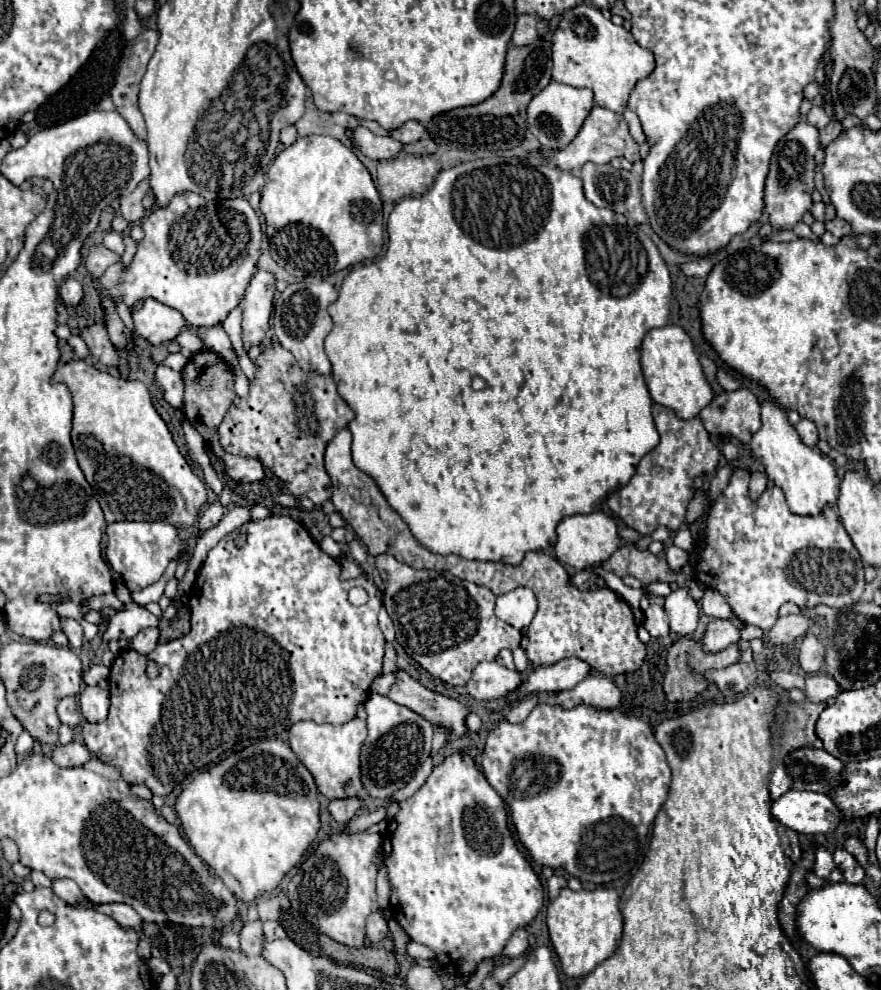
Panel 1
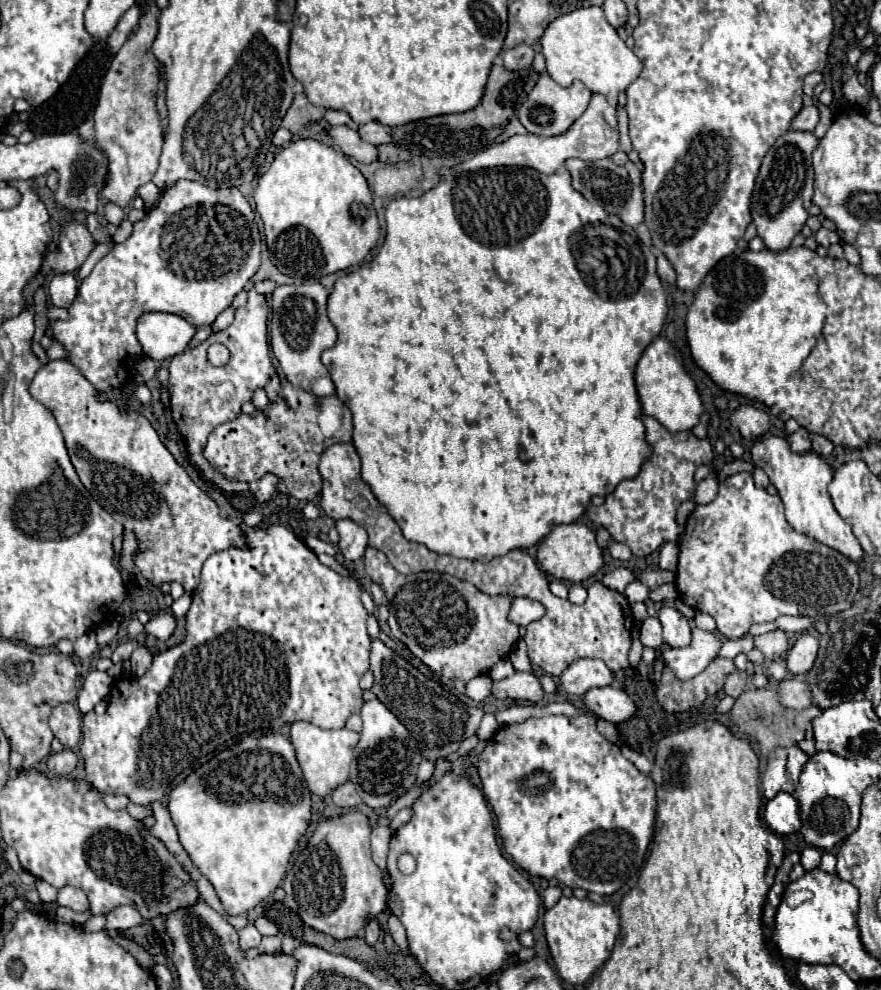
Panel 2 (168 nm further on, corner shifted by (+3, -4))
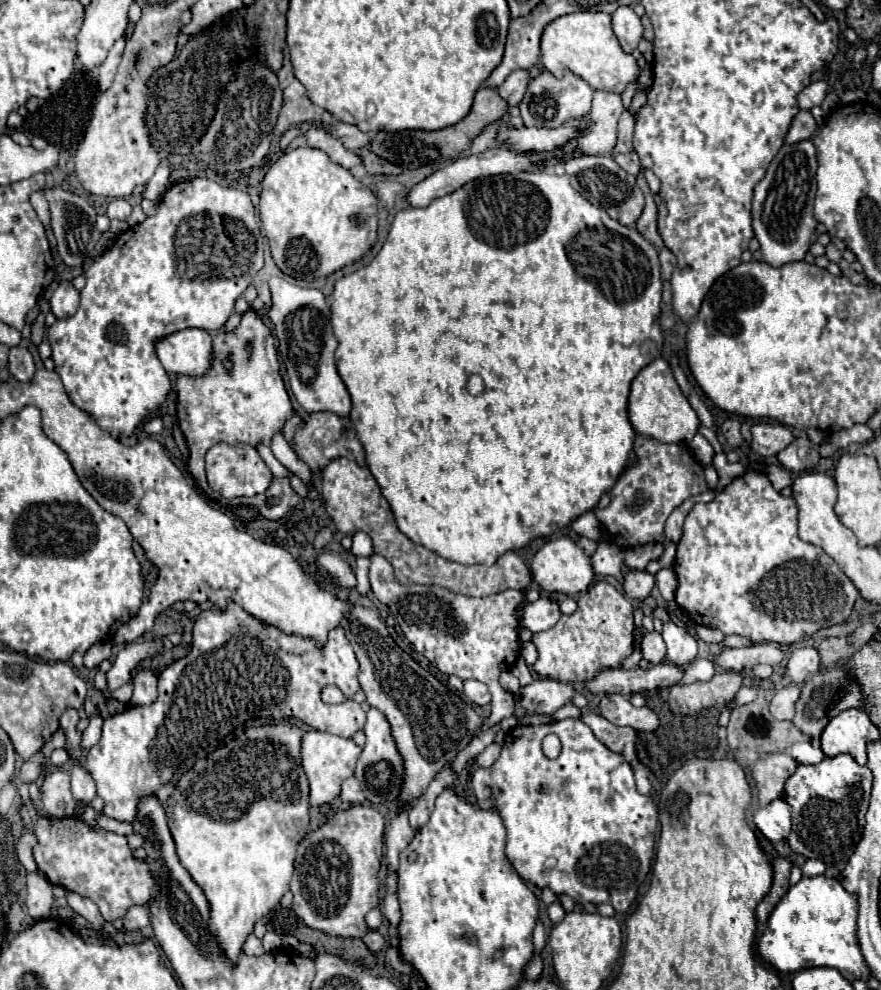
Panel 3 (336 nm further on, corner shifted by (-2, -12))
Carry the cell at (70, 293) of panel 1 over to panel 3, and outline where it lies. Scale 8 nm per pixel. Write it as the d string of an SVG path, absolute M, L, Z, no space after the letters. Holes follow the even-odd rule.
M66 280L60 282L50 296L50 308L56 318L72 316L78 310L78 304L80 304L80 294L72 286L72 282L66 282Z

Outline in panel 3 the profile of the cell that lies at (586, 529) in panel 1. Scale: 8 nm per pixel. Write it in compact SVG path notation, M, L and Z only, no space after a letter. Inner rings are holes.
M554 536L550 538L532 558L530 572L534 582L546 592L560 592L566 596L574 596L586 592L594 580L594 572L590 566L590 556L586 556L570 536Z

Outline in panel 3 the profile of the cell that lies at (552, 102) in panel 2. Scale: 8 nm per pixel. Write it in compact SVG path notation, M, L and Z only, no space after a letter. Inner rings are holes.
M544 70L530 80L526 96L520 102L520 116L524 120L524 126L558 128L566 120L586 116L590 112L592 94L594 90L590 88L590 84L586 84L580 76L574 76L570 70L566 70L562 78L556 78L552 72Z

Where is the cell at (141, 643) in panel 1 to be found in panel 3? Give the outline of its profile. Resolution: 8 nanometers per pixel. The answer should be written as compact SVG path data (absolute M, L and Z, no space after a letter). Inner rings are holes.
M138 670L132 684L134 684L134 694L130 698L130 706L146 706L158 698L156 676L152 670Z

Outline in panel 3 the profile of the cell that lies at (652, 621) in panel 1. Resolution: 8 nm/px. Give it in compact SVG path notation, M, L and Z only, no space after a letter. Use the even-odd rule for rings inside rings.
M648 632L642 638L642 656L650 664L660 664L666 658L666 644L658 632Z

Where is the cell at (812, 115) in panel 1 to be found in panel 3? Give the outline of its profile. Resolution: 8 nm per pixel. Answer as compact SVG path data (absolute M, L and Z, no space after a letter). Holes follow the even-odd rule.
M800 110L790 124L790 130L786 134L786 142L796 144L802 140L810 140L814 134L816 134L816 120L812 118L810 112Z

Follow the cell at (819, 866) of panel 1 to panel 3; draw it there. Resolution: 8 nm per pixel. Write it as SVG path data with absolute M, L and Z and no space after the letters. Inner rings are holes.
M806 860L806 864L802 866L802 872L804 872L804 876L820 876L820 874L824 874L824 870L826 870L826 864L822 864L820 860Z

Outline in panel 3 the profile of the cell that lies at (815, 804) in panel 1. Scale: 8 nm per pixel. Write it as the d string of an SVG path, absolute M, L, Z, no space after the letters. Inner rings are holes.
M778 798L778 800L772 800L768 806L758 808L752 814L752 820L754 820L756 828L770 842L778 842L778 840L786 840L790 834L790 828L792 828L790 812L792 812L792 808L788 806L788 802Z

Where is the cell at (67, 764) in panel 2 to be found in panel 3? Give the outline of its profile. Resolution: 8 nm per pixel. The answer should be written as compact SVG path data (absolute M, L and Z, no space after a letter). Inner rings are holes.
M66 770L48 772L42 782L42 804L50 818L70 818L74 814L74 798L70 792L70 774Z

